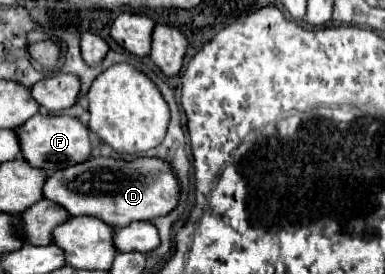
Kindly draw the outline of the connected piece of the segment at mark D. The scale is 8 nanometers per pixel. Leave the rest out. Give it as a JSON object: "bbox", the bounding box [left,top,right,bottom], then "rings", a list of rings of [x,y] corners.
{"bbox":[43,158,179,228],"rings":[[[89,158],[77,166],[69,166],[65,170],[57,170],[57,174],[49,176],[43,186],[43,196],[59,206],[63,206],[71,216],[95,216],[113,228],[129,226],[135,220],[151,220],[155,216],[163,216],[177,206],[179,200],[179,182],[169,170],[169,164],[161,158],[133,158],[133,160],[117,160],[117,158]]]}

